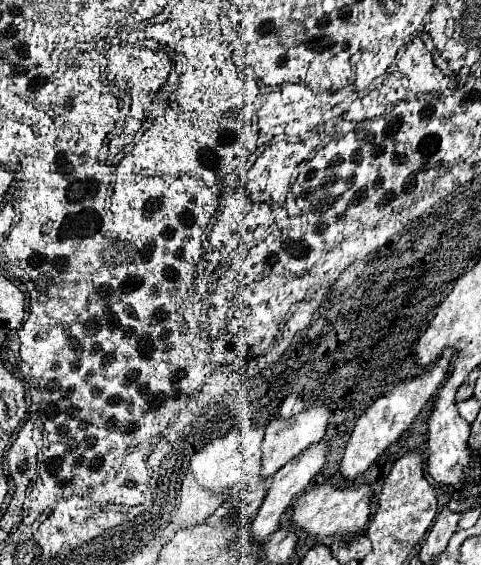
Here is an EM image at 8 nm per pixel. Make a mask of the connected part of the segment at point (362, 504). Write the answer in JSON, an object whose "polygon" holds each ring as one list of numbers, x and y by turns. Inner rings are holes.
{"polygon":[[367,482,359,486,345,486,341,490,337,490,337,486,321,484,297,498,293,506,293,526,303,528,311,540,319,544,327,544,333,538,351,538,363,530,371,516,371,496,373,492]]}

